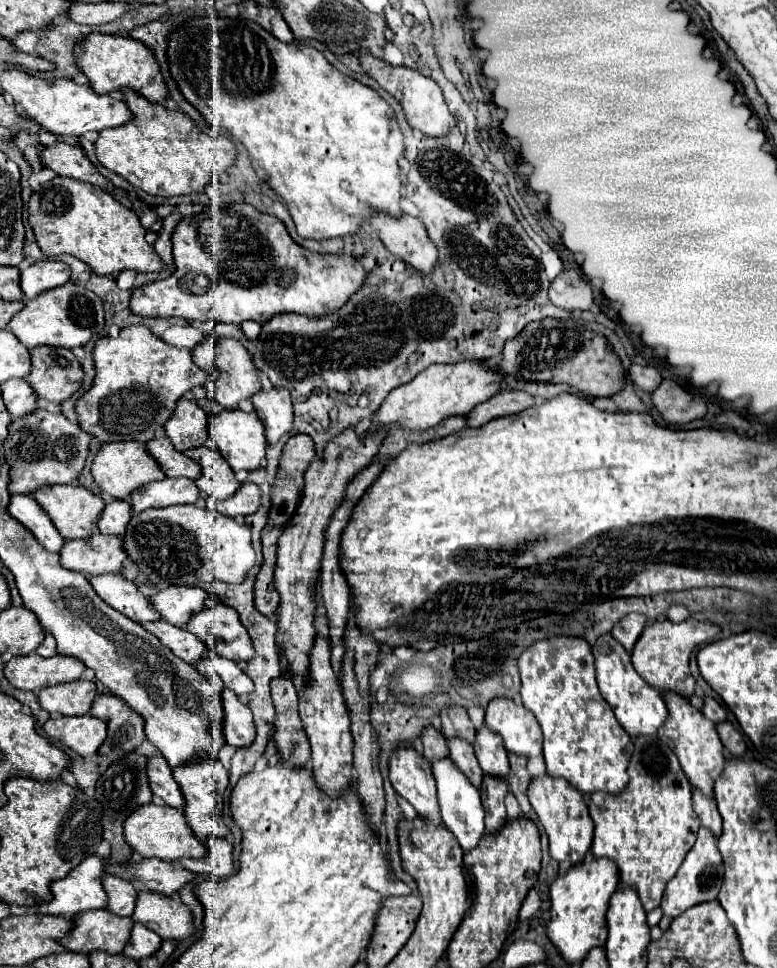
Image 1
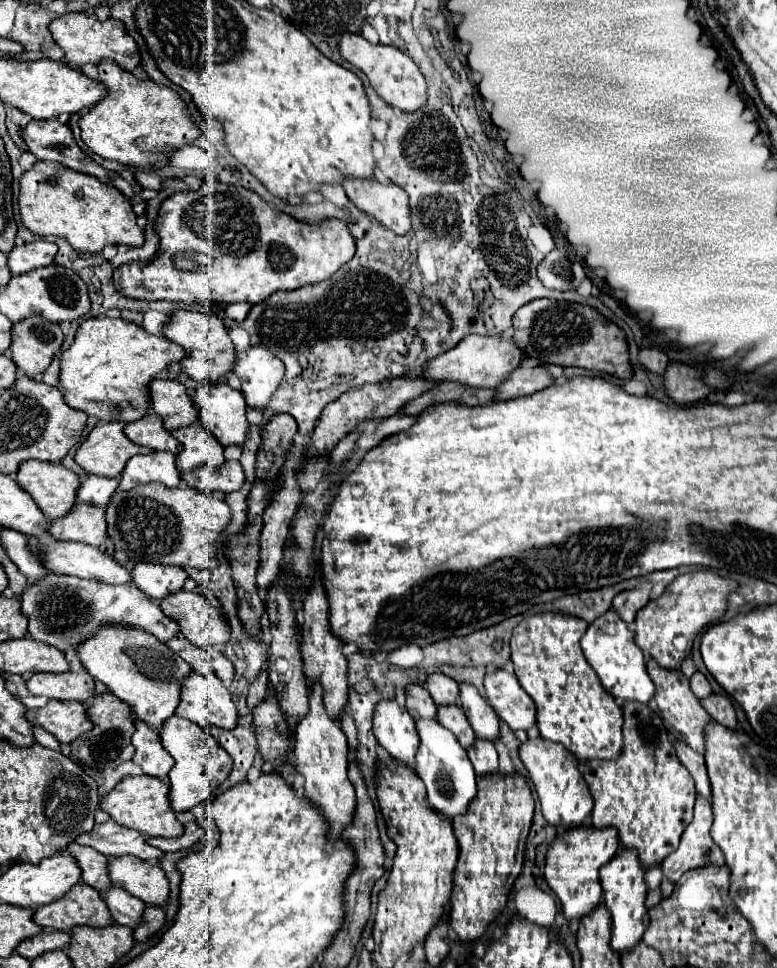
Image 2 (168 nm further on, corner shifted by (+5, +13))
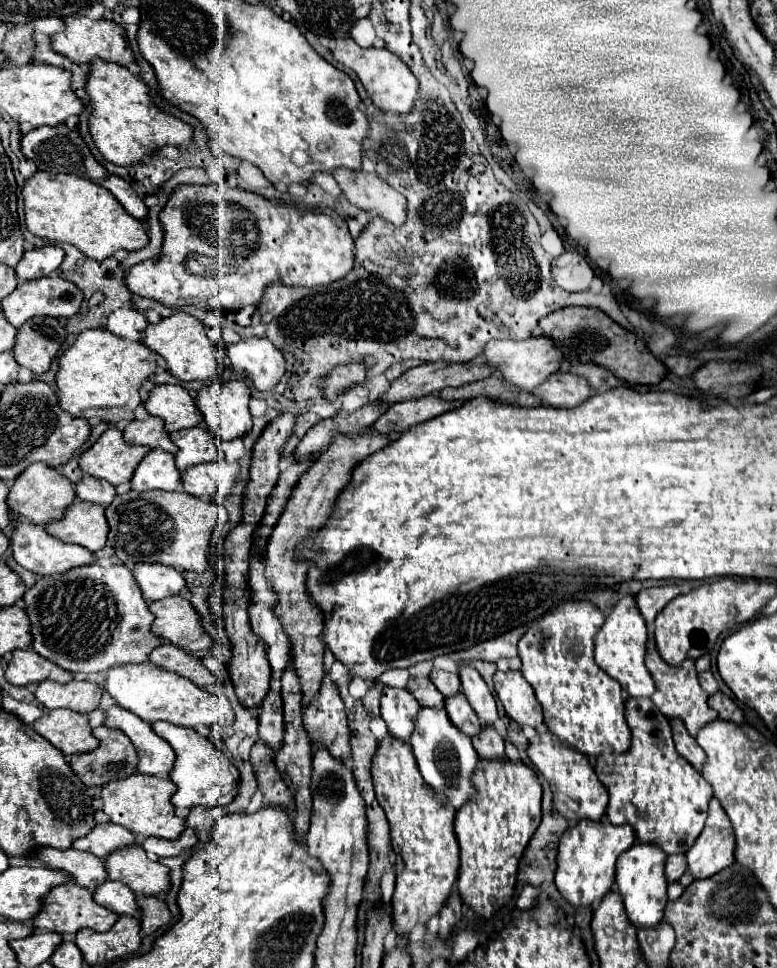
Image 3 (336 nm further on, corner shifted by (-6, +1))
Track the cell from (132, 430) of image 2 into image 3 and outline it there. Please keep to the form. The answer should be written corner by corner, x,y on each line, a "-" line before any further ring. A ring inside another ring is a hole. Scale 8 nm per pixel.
147,417
147,419
135,419
131,421
125,431
123,439
129,445
147,445
151,449
163,449
169,453
177,453
179,449
171,443
169,433
165,431
165,423
159,417

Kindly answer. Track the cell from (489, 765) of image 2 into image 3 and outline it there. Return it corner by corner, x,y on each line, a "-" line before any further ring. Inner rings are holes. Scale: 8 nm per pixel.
485,729
473,739
473,747
481,759
503,759
503,739
495,729

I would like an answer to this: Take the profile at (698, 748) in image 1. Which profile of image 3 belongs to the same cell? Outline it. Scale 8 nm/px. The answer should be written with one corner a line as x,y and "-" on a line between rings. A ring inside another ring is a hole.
649,641
649,645
647,645
647,669
649,669
649,673
653,675
655,685
657,685
657,691
653,693
651,699
653,699
653,703
657,705
657,709
659,709
665,717
669,717
669,719
681,719
681,721
685,723
687,731
689,731
693,737
699,733
701,727
705,727
707,723
711,723
711,721
717,719
717,713
707,705
707,697
709,697
709,695
701,689
701,685
699,685
699,681
697,681
695,665
693,665
691,659
687,659
681,667
671,667
671,665
667,665
667,663
659,657
659,653
657,653
657,649
655,649
655,643

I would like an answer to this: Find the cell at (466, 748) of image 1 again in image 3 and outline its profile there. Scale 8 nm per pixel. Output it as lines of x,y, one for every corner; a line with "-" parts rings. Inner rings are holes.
459,693
457,697
445,699
445,711
451,719
451,723
465,735
475,737
481,731
481,723
477,719
477,715
473,713
469,701
465,701
465,695

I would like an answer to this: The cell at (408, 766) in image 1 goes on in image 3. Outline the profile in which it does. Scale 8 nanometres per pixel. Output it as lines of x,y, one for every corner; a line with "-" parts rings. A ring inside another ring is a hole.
395,687
383,689
381,717
387,723
389,735
401,739
403,743
411,741
419,709
421,707
417,705
415,697
409,695
407,689
395,689

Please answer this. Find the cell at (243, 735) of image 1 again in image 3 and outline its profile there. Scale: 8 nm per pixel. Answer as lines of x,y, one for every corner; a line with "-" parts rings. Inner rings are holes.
149,663
119,665
109,669
105,689
117,701
119,707
133,711
147,723
169,721
173,725
183,725
183,727
197,727
197,725
211,727
215,723
219,723
221,727
231,727
235,723
233,707
223,695
209,693
207,689
197,687
187,677
153,667

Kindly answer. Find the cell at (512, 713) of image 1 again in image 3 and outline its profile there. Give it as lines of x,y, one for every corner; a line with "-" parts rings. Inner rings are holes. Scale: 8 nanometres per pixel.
497,671
493,675
495,693
499,701
505,707
505,713
519,723
521,727
533,727
537,729
543,723
543,711
541,705
535,699
535,693
531,685
525,681
525,677
519,671

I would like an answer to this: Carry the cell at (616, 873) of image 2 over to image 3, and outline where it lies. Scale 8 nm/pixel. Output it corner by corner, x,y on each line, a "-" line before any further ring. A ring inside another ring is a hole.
635,843
631,849
621,853
615,867
615,885
617,893
623,899
629,921
637,929
653,929
663,919
663,909
667,903
667,881
665,881
665,853
653,849
653,845

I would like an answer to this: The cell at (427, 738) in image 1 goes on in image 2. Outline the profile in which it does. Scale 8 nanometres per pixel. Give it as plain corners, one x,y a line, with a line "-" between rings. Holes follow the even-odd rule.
408,685
406,687
406,709
414,719
426,717
436,719
436,705
424,685

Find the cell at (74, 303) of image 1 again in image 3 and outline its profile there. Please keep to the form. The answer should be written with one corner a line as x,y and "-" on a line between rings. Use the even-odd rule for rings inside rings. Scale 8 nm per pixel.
51,275
51,277
41,277
37,281
21,283
9,297
5,297
5,301
1,303
1,311
5,319
19,329
27,319
39,315
49,315
55,319
71,319
73,315
79,313
81,303
83,303
83,291
77,289
77,285
73,285
63,277

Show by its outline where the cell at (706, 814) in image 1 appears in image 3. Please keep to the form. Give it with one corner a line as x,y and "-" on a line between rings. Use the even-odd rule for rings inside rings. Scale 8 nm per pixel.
671,721
671,727
673,727
673,741
675,741
675,747
677,747
677,753
681,757
685,757
695,767
695,771
701,773
703,765
705,765
705,751
687,733
687,729
681,721

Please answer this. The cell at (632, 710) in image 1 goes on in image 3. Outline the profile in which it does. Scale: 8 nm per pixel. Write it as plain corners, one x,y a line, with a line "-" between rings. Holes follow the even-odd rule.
633,597
621,599
595,635
595,663
609,677
619,681
621,689
633,699
651,697
655,693
655,681
645,667
647,641
649,641
649,631
645,627
645,621
641,621
641,615
637,613
637,605

